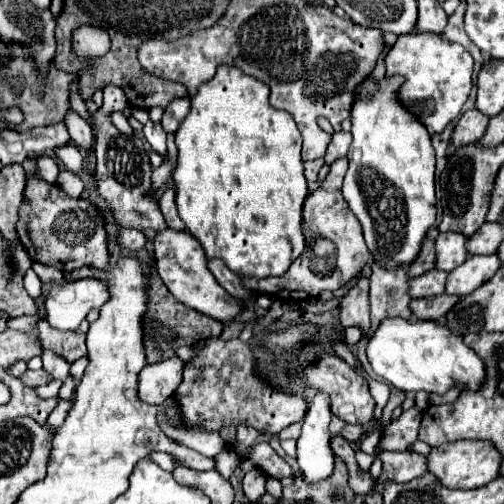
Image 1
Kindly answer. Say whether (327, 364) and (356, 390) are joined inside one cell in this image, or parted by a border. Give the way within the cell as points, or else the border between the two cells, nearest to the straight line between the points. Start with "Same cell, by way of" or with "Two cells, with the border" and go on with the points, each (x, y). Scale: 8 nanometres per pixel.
Same cell, by way of (356, 380)

